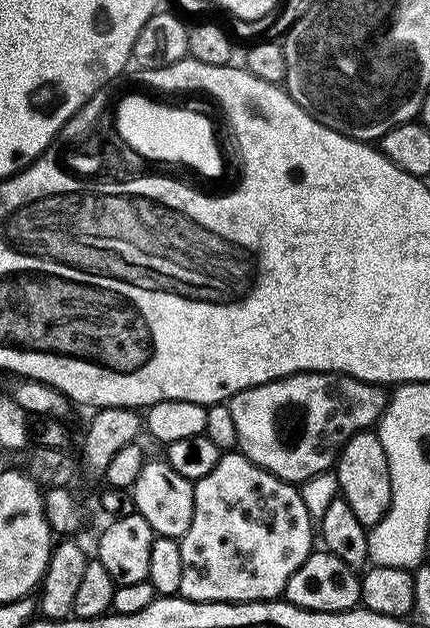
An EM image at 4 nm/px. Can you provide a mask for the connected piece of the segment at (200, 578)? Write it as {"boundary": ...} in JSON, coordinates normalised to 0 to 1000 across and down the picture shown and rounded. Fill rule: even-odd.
{"boundary":[[[553,717],[521,718],[512,725],[505,742],[477,755],[477,761],[451,766],[449,780],[449,831],[440,831],[440,844],[416,855],[416,874],[421,876],[421,939],[416,947],[428,955],[447,955],[460,962],[600,962],[616,955],[651,954],[672,927],[681,920],[681,908],[719,889],[737,866],[737,841],[719,825],[719,812],[709,812],[709,799],[700,793],[695,777],[674,764],[658,764],[651,758],[637,758],[607,742],[598,742],[563,720]]]}

